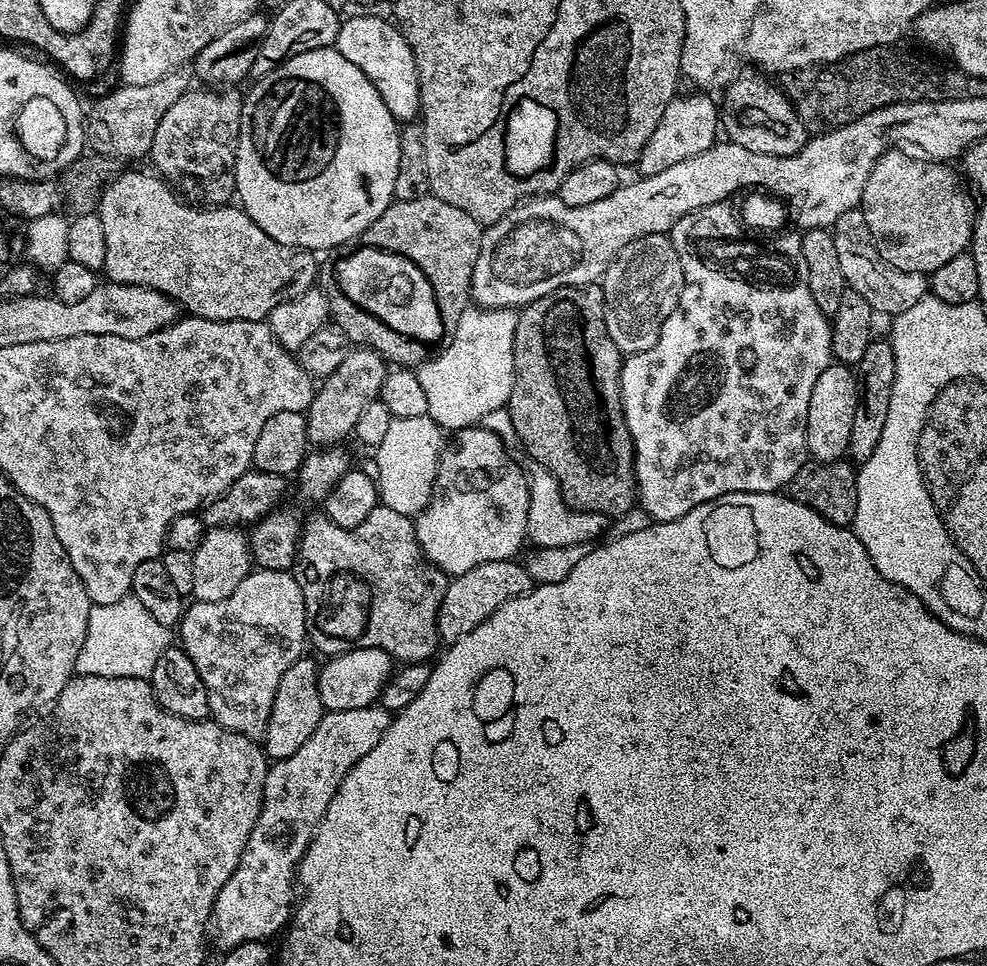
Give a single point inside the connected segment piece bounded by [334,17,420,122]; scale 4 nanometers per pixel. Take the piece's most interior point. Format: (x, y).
(378, 48)

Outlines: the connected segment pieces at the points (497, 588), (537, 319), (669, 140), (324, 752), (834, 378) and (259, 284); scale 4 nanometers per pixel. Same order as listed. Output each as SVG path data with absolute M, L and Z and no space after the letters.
M519 559L499 560L498 562L482 562L482 566L474 566L474 570L466 570L457 578L454 593L444 599L438 614L438 630L440 639L451 642L466 634L477 631L480 625L487 624L488 619L496 614L504 603L515 596L523 596L531 592L534 581L525 570Z
M599 283L582 284L579 288L559 288L519 309L514 330L514 386L510 390L506 409L516 431L515 439L524 446L533 465L540 465L557 479L565 502L577 512L593 512L609 518L628 512L638 500L636 491L636 451L626 426L626 418L620 401L620 366L622 353L610 338L604 321L604 289Z
M696 94L700 96L688 96L677 98L666 106L666 114L662 114L662 122L654 129L654 134L650 134L650 142L642 150L638 161L640 176L653 176L666 170L669 166L674 166L678 162L683 162L685 158L694 158L710 146L717 143L718 129L722 124L722 116L718 111L718 104L711 100L711 95Z
M373 706L371 708L363 708L362 710L342 710L341 712L325 712L322 719L318 722L318 726L314 730L314 734L310 734L310 738L306 738L306 742L302 742L299 750L294 750L294 754L290 754L290 758L275 761L269 767L266 774L266 786L264 787L264 797L262 798L262 810L258 814L258 822L254 822L254 830L250 830L250 838L246 842L246 846L242 850L242 858L238 862L238 866L234 870L234 874L230 874L230 878L226 878L226 886L222 886L222 890L218 890L218 898L212 907L212 917L208 920L210 929L210 940L220 947L220 950L237 948L246 942L254 942L255 940L264 942L277 932L283 933L289 925L294 915L294 896L292 900L292 884L297 883L298 869L300 860L306 854L306 850L312 841L312 835L316 833L316 827L322 822L322 818L326 814L326 810L330 806L330 798L334 798L334 794L338 790L338 786L342 786L342 778L346 778L346 774L355 764L360 761L363 756L370 754L370 750L374 750L374 746L378 746L378 738L382 738L382 734L390 723L390 713L381 706Z
M833 362L822 370L810 393L810 410L806 414L806 442L813 460L834 462L848 456L850 430L854 427L854 410L858 410L858 386L855 371L847 364Z
M124 172L113 175L112 179L104 186L100 193L98 205L98 215L102 222L102 234L106 236L106 262L102 272L113 284L133 284L142 288L156 290L176 301L181 309L187 310L191 315L201 316L207 320L264 320L274 306L278 306L287 300L298 298L307 288L313 287L318 280L318 261L313 253L302 248L291 248L285 244L274 242L270 234L253 222L250 217L239 206L197 206L195 203L183 204L174 193L171 192L169 185L165 183L159 175L151 174L147 176L144 172Z

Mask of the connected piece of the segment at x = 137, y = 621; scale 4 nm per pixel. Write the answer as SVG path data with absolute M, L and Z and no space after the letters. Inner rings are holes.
M129 594L118 598L118 602L93 604L86 622L86 642L82 642L82 650L78 650L76 672L81 676L148 678L154 662L162 658L173 640L173 629L151 617L150 610L146 610L136 596Z

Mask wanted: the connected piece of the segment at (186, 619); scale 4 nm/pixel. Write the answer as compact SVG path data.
M256 568L222 602L189 603L178 625L178 644L206 686L211 719L243 736L263 737L282 674L305 655L308 631L302 590L291 571Z

